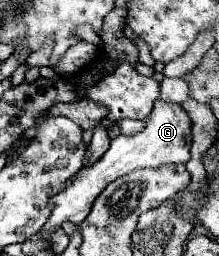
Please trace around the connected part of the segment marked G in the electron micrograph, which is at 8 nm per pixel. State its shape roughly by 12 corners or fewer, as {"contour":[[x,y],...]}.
{"contour":[[155,101],[145,131],[105,155],[55,197],[43,227],[79,221],[97,195],[139,167],[187,163],[191,119]]}

